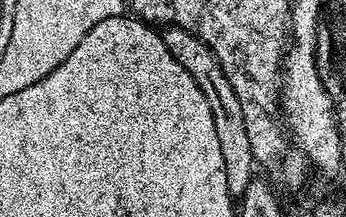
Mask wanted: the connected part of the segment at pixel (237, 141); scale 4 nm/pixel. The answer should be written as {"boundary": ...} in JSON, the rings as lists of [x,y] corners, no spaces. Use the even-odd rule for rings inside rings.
{"boundary":[[[171,25],[163,28],[164,44],[170,49],[170,57],[198,81],[202,93],[206,93],[206,101],[210,104],[210,117],[214,117],[214,130],[218,132],[218,146],[222,148],[222,161],[226,164],[226,189],[234,197],[241,197],[247,185],[254,178],[252,163],[254,156],[250,137],[246,133],[246,121],[242,117],[242,105],[238,105],[238,96],[234,94],[234,85],[226,81],[226,73],[222,73],[222,65],[218,65],[218,57],[198,37],[181,27]]]}

